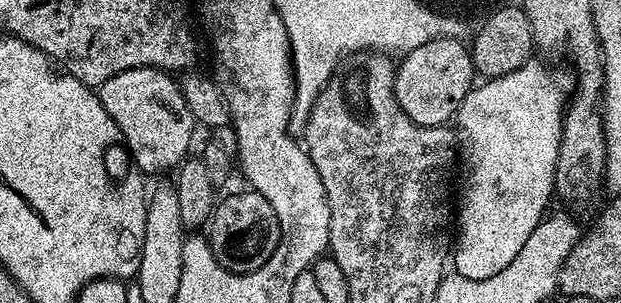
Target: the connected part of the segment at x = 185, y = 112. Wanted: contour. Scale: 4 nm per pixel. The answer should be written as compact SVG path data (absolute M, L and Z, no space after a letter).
M151 67L122 71L99 85L98 96L102 107L106 107L106 115L110 115L118 131L122 131L132 163L141 173L151 175L175 170L189 156L192 132L198 129L198 122L175 76Z

